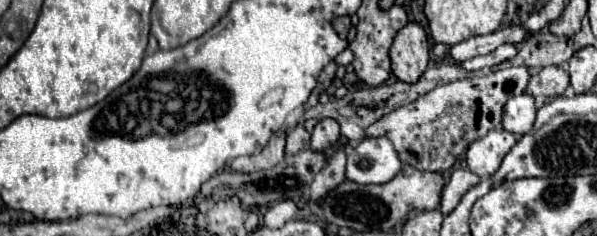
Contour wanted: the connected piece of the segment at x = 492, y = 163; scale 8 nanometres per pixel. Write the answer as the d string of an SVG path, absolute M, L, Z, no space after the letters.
M488 131L486 137L476 139L466 151L468 169L480 177L490 177L500 167L504 155L514 147L516 137L508 131Z

